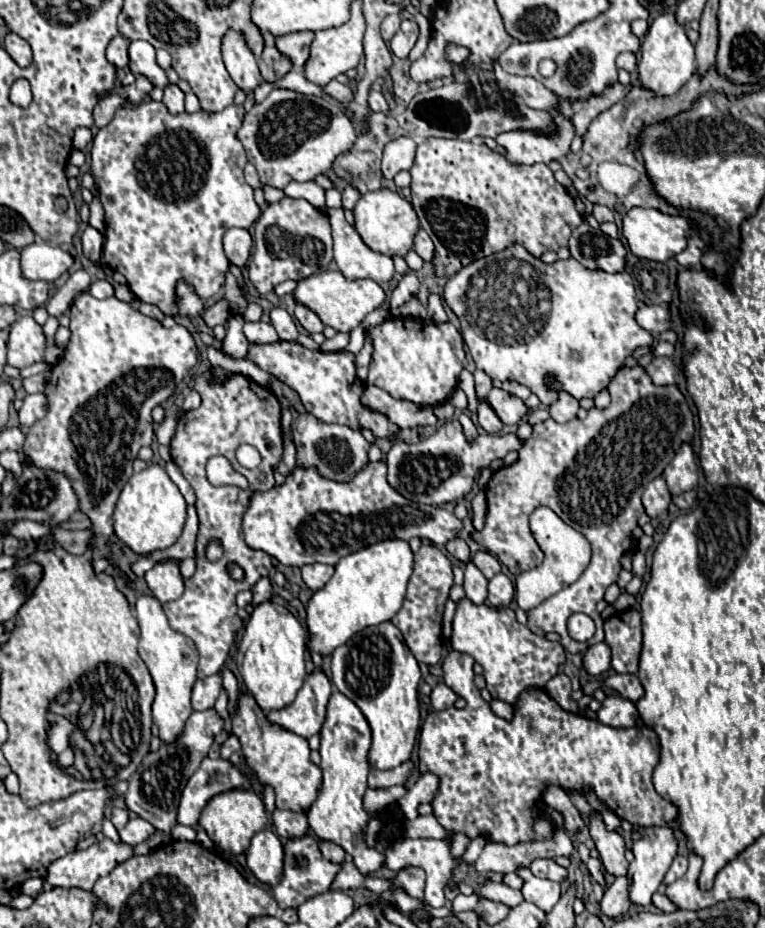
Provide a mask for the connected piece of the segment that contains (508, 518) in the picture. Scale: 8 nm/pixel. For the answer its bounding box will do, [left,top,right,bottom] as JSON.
[473,367,695,653]

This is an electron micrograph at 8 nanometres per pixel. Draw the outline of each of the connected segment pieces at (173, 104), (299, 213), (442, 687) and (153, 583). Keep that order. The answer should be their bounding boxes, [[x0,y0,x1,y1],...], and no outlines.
[[163,85,185,115],[249,197,331,297],[431,683,457,711],[145,559,185,603]]

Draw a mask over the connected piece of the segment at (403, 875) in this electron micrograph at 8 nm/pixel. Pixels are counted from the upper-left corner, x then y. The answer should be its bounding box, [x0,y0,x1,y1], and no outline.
[393,867,425,899]

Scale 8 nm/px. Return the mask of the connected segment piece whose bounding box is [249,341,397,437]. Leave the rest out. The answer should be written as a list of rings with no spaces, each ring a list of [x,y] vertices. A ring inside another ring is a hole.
[[[277,341],[267,345],[253,343],[249,349],[249,361],[255,361],[255,365],[273,373],[285,385],[293,387],[299,393],[305,409],[325,423],[343,423],[351,429],[357,429],[357,425],[361,425],[371,429],[377,437],[393,437],[393,433],[397,431],[397,427],[385,415],[361,405],[359,397],[363,383],[357,379],[355,355],[351,353],[311,351],[293,341]]]

